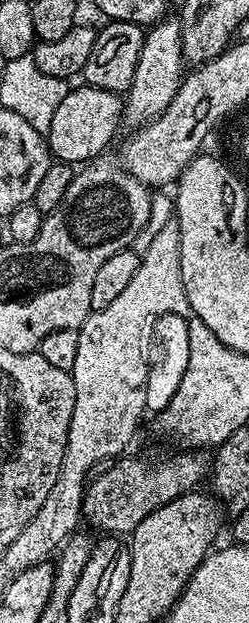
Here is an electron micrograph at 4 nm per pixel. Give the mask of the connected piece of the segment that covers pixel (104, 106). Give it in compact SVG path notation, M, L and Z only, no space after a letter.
M80 85L79 88L68 90L67 96L57 105L56 113L53 114L52 124L45 134L48 147L51 148L52 156L58 162L69 163L72 165L83 165L88 161L94 160L111 143L111 138L115 135L115 130L119 127L119 119L124 118L125 103L122 98L114 91L106 91L100 87L89 87Z

